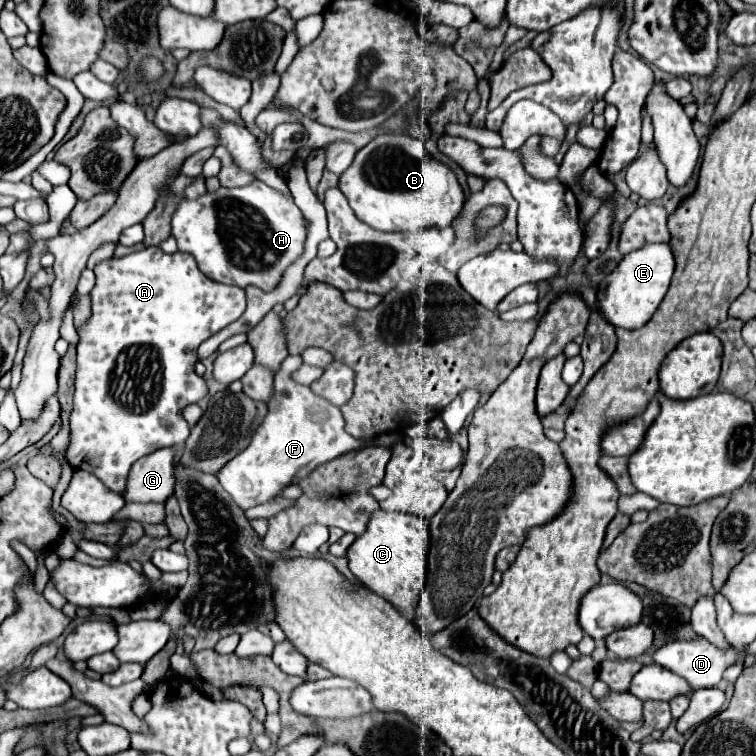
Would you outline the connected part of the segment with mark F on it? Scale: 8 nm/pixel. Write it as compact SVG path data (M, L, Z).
M284 361L274 377L274 395L268 401L268 413L256 427L250 445L218 471L218 481L240 509L270 501L286 485L300 481L314 467L370 443L372 439L355 439L344 429L340 407L316 395L308 385L292 379L294 361Z

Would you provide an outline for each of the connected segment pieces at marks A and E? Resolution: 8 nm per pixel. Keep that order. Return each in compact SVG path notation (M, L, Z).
M148 247L130 253L122 259L108 259L96 265L96 287L92 289L92 317L80 329L78 371L74 409L70 415L70 447L68 463L74 469L86 469L100 481L124 493L132 463L156 449L184 445L190 435L188 423L182 419L182 409L198 403L206 393L206 383L194 373L198 361L196 349L210 335L236 321L244 309L244 289L222 285L208 279L188 253L168 255L162 249Z
M668 243L644 245L622 257L612 273L604 277L598 287L596 305L600 313L614 325L624 329L638 329L650 321L660 301L664 299L674 273L674 253Z

